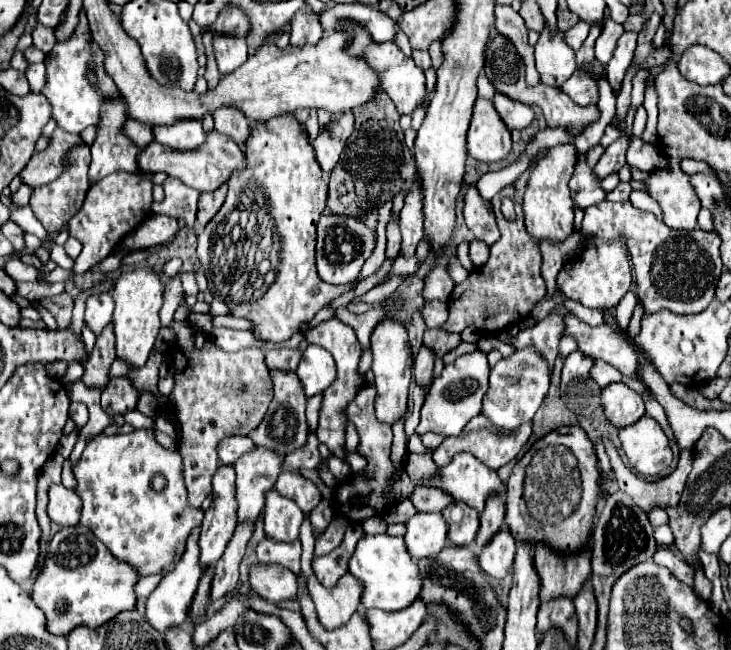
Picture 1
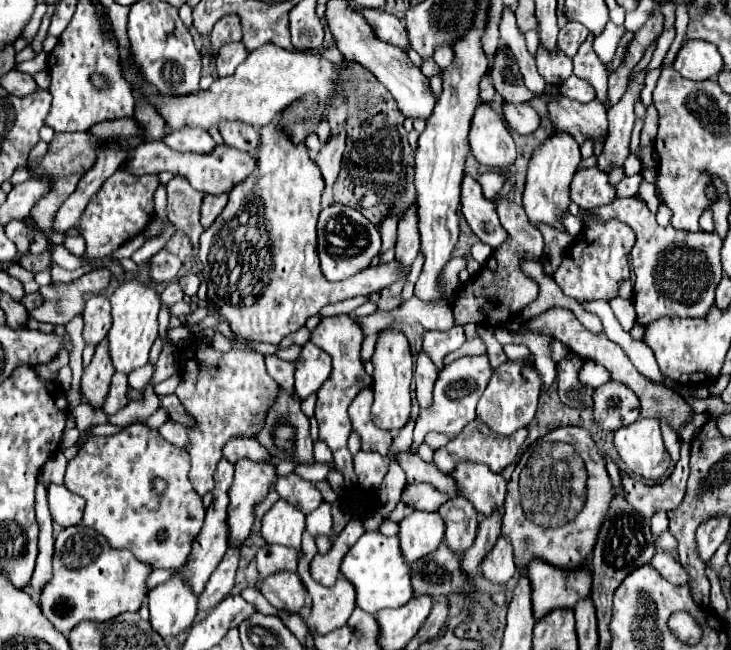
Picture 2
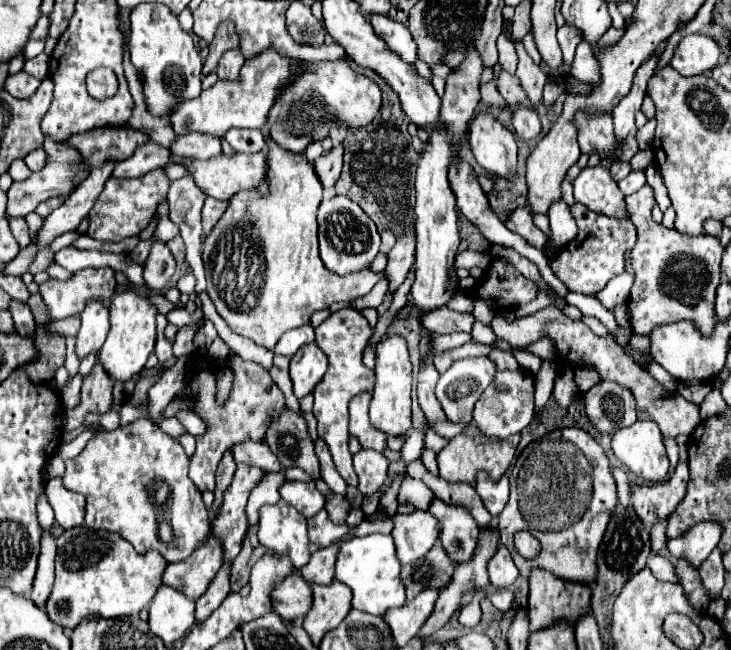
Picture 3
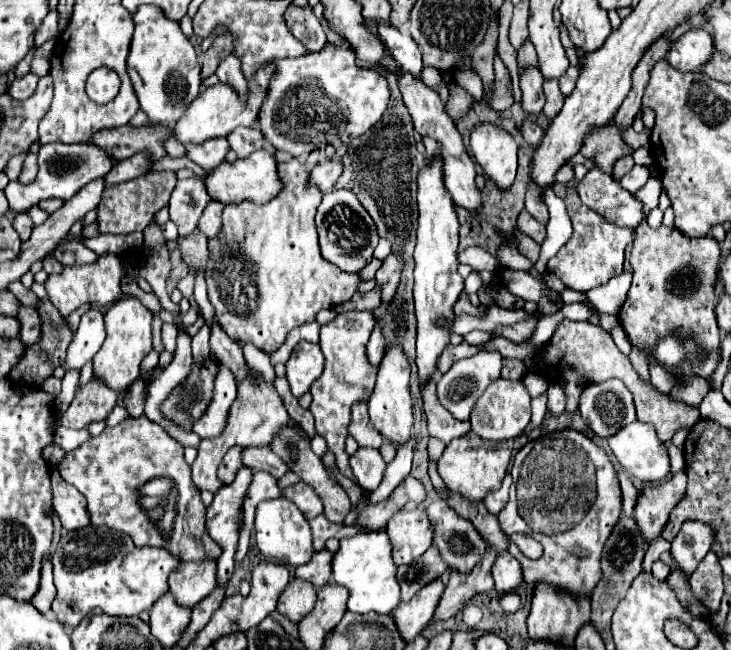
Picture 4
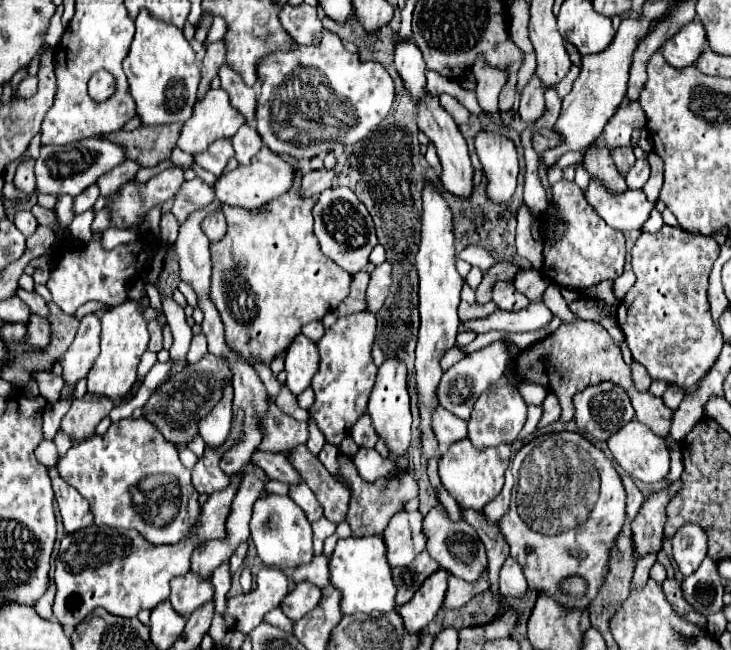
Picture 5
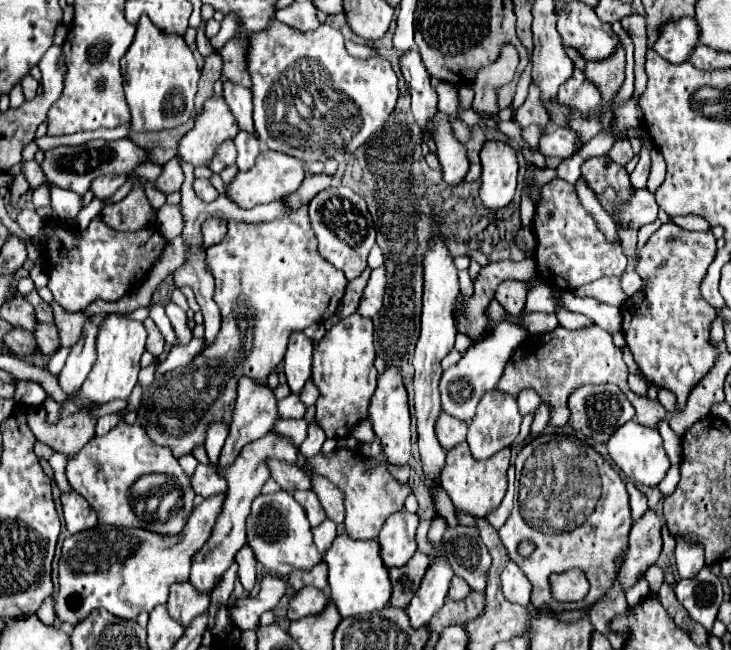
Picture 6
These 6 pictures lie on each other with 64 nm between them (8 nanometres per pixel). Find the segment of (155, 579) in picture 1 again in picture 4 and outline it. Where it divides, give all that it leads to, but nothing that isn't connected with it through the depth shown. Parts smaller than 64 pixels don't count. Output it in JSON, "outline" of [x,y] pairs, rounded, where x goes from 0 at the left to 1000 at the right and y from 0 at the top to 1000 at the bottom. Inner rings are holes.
{"outline":[[[320,686],[317,692],[312,692],[312,698],[306,702],[301,720],[298,720],[298,732],[306,745],[315,745],[323,732],[323,723],[328,723],[328,717],[334,717],[328,711],[328,692],[334,692],[331,686]],[[252,865],[230,889],[244,932],[268,932],[295,905],[295,865]]]}

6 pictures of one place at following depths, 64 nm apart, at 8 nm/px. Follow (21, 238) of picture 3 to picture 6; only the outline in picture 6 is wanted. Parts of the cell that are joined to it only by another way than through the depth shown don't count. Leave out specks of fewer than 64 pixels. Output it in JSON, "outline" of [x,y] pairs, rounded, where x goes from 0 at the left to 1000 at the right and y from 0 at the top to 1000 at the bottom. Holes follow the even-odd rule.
{"outline":[[[30,323],[22,335],[22,342],[30,348],[30,354],[38,360],[38,363],[49,363],[55,354],[57,354],[57,335],[47,326],[47,323]]]}

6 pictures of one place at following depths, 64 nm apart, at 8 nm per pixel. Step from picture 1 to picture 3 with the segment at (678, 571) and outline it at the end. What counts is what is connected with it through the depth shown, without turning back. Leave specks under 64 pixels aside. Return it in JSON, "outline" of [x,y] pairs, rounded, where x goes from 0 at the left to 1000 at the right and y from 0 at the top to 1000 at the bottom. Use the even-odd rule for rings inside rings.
{"outline":[[[897,852],[897,855],[889,855],[886,858],[886,871],[892,877],[892,883],[900,889],[900,892],[911,892],[911,895],[922,895],[922,871],[917,862],[911,862],[908,855]]]}

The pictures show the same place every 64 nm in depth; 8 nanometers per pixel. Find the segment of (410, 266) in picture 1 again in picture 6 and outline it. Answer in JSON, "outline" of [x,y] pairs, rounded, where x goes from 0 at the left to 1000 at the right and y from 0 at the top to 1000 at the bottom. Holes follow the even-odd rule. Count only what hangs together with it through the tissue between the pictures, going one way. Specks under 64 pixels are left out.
{"outline":[[[419,317],[397,326],[391,335],[334,345],[315,338],[312,360],[304,372],[282,385],[282,406],[293,425],[295,449],[293,462],[304,483],[304,505],[290,532],[282,532],[263,557],[260,566],[249,563],[235,572],[213,578],[213,585],[197,597],[186,649],[197,655],[202,674],[224,689],[233,689],[238,705],[263,698],[268,686],[279,686],[282,662],[293,649],[315,652],[317,618],[323,615],[323,588],[334,575],[350,582],[350,588],[367,585],[367,578],[386,560],[391,526],[399,508],[416,508],[432,495],[446,495],[460,483],[471,455],[473,425],[435,391],[435,372],[424,351]]]}

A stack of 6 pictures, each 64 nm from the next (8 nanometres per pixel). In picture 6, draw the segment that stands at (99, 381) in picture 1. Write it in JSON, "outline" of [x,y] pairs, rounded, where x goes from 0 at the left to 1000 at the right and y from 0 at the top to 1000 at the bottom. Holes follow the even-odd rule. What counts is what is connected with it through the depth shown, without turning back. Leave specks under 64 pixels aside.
{"outline":[[[38,625],[38,655],[55,680],[63,680],[74,695],[85,695],[90,705],[98,705],[104,692],[112,692],[129,671],[129,652],[118,634],[98,637],[79,652],[63,646],[60,625]]]}

